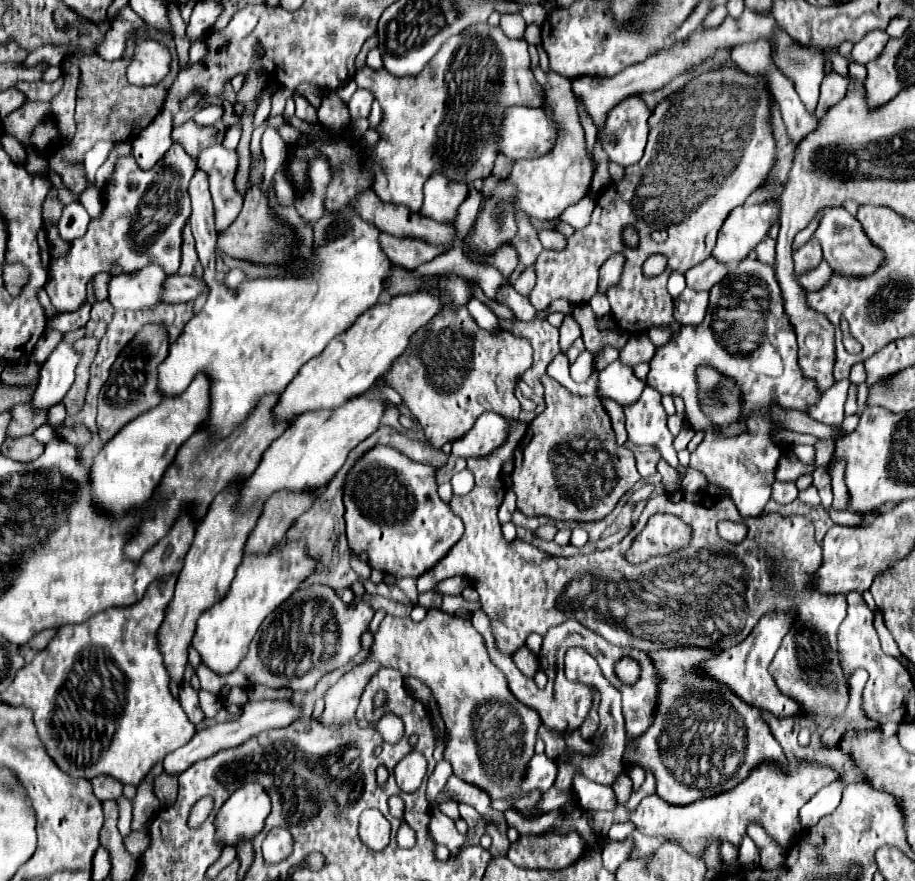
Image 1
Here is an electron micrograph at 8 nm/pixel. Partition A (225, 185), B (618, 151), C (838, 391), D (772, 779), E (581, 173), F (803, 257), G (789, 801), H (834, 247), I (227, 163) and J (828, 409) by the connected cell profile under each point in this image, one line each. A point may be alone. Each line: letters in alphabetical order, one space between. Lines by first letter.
A I
B
C J
D G
E
F
H

